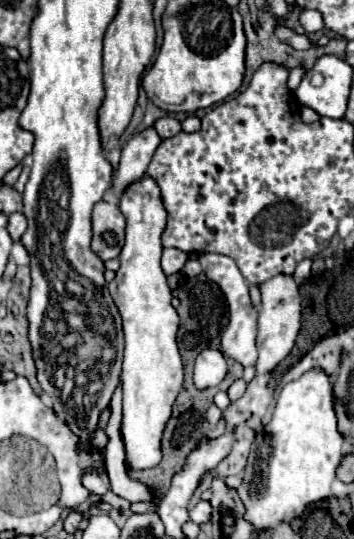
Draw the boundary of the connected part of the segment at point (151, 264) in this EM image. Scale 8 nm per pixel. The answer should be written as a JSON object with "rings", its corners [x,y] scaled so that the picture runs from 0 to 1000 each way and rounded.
{"rings":[[[398,330],[381,345],[359,356],[364,371],[336,371],[336,390],[347,393],[359,408],[359,442],[353,456],[336,471],[336,501],[325,508],[325,519],[308,523],[308,542],[325,557],[325,568],[336,571],[336,583],[347,590],[347,616],[353,616],[353,660],[347,660],[347,783],[342,783],[342,805],[353,820],[359,839],[359,865],[364,868],[432,868],[455,853],[455,809],[460,794],[483,772],[483,753],[511,724],[517,712],[517,675],[511,657],[500,646],[500,609],[506,609],[506,586],[494,571],[483,568],[483,538],[472,531],[472,512],[455,497],[455,434],[472,416],[472,393],[455,371],[455,353],[444,349],[432,330]]]}

